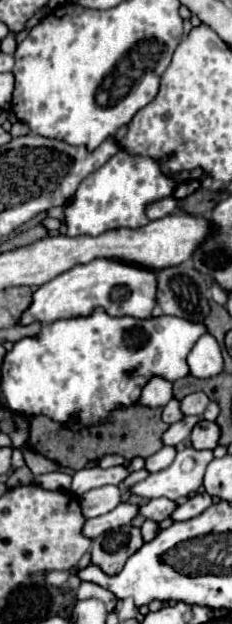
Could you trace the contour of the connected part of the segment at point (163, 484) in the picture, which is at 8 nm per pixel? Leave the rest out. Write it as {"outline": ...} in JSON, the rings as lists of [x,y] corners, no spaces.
{"outline":[[[186,447],[176,455],[170,467],[152,473],[148,479],[128,487],[128,491],[144,499],[166,497],[176,501],[178,497],[186,497],[190,491],[198,491],[202,487],[206,465],[212,459],[212,451],[198,451],[194,447]]]}

